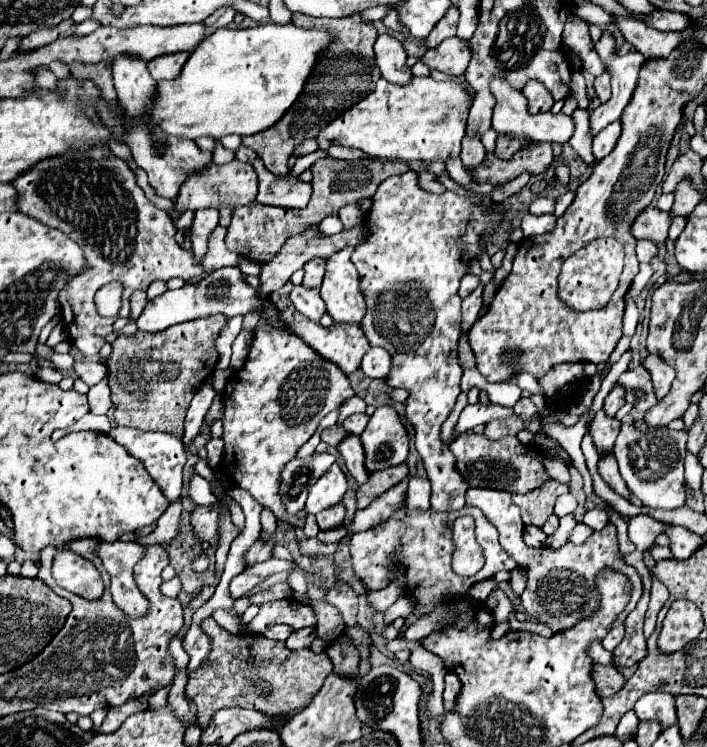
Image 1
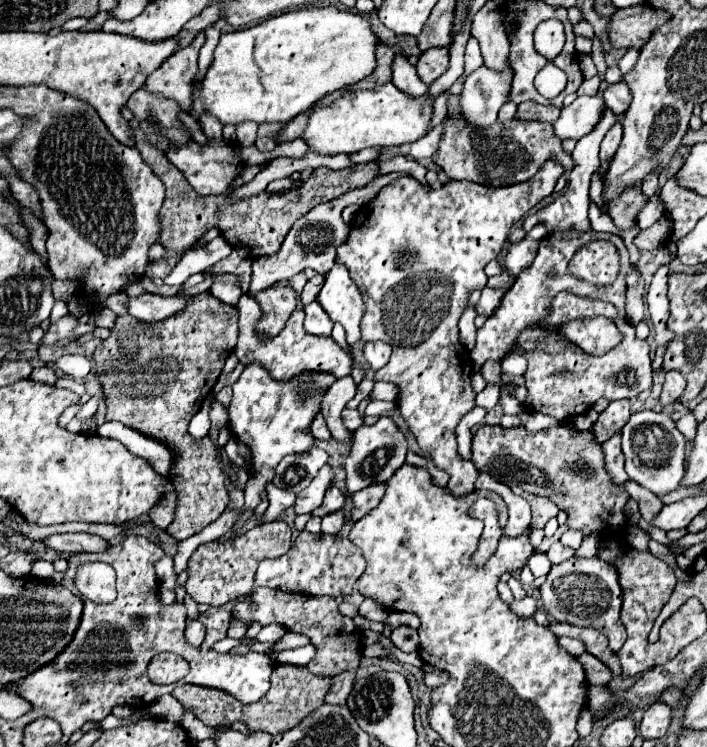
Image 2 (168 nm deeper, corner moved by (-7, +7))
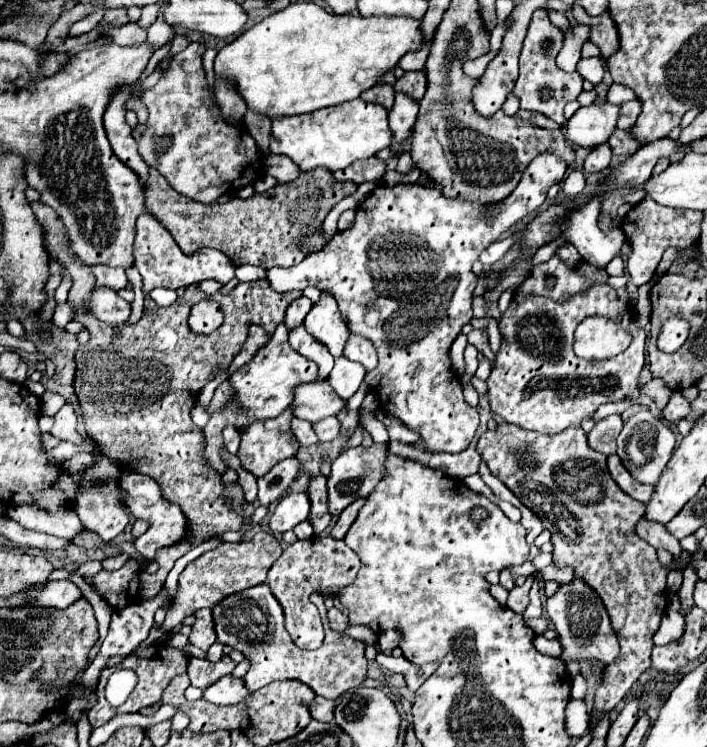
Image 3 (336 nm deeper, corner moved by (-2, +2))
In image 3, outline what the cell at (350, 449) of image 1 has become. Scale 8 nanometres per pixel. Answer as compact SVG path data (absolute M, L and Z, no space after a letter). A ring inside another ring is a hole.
M325 379L311 385L299 385L299 389L295 389L295 401L291 407L299 419L319 421L327 415L337 415L345 407L345 401Z

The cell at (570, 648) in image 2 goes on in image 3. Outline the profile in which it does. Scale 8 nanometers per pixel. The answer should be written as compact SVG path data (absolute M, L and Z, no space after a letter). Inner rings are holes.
M543 635L535 637L535 649L539 649L539 653L545 653L549 657L561 657L563 655L563 647L561 647L559 639L545 639Z

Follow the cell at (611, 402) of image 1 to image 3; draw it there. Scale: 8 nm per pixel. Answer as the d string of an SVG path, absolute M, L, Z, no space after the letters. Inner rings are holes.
M609 415L609 417L605 417L605 419L599 421L599 423L593 427L593 431L587 435L589 445L591 445L595 451L603 453L603 455L615 453L615 449L617 449L615 439L617 439L617 435L621 433L621 427L623 427L623 423L621 423L621 417L619 417L619 415Z

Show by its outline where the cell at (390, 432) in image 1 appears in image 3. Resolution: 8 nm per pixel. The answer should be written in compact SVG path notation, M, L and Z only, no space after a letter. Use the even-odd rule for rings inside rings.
M373 443L371 447L351 447L339 453L339 457L333 461L331 475L327 479L329 487L329 513L333 517L339 517L339 513L351 505L359 497L367 497L375 485L385 475L385 459L387 459L389 445L387 443Z

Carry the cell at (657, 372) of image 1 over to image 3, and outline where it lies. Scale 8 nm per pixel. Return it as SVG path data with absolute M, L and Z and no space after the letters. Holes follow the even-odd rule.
M673 391L673 395L669 397L669 403L667 403L665 409L663 409L663 417L665 417L667 421L679 421L679 419L687 417L689 411L691 411L689 401L687 401L679 391Z

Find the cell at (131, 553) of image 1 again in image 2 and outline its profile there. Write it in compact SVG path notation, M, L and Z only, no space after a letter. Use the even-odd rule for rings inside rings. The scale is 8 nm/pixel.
M54 534L42 540L42 544L46 544L48 548L56 550L56 552L104 552L108 548L106 540L102 540L100 536L94 534Z

